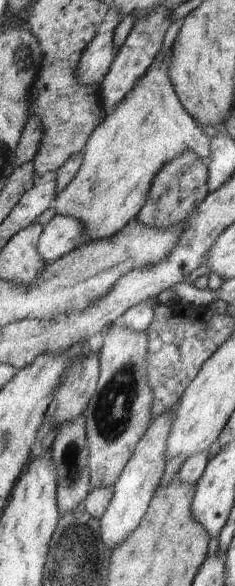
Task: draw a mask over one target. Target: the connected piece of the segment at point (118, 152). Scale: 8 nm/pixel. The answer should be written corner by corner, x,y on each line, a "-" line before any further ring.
169,48
162,58
152,61
124,98
105,112
104,118
89,134
84,145
81,152
82,162
76,176
55,196
51,204
55,208
56,215
69,216
82,223
87,240
114,235
126,226
130,218
135,218
146,200
153,178
163,164
182,155
184,151
193,152
201,160
209,158
211,138
204,135
201,128
196,126
193,118
178,102
168,76
170,59

